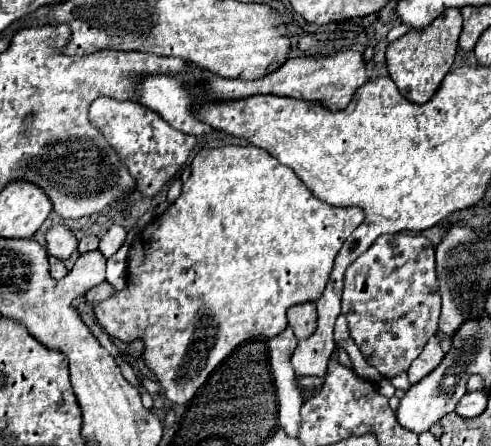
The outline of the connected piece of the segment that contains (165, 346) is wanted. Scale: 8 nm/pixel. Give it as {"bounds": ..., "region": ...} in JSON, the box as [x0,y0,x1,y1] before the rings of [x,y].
{"bounds":[93,145,363,403],"region":[[[229,145],[229,147],[221,147],[221,149],[201,149],[191,161],[191,177],[183,185],[181,197],[173,205],[169,205],[169,209],[165,213],[151,219],[151,223],[133,241],[133,247],[127,257],[129,285],[125,285],[123,291],[117,291],[117,295],[113,295],[111,299],[99,303],[93,309],[95,319],[111,337],[119,339],[121,343],[143,339],[145,341],[143,359],[149,365],[149,369],[155,373],[159,383],[165,385],[167,399],[171,403],[187,403],[199,391],[199,387],[205,383],[205,379],[211,375],[211,371],[239,343],[253,339],[253,337],[271,339],[271,337],[283,333],[287,327],[285,311],[291,305],[299,305],[305,301],[317,301],[323,295],[323,289],[333,271],[333,261],[335,261],[337,253],[341,251],[345,239],[355,231],[355,227],[361,225],[361,221],[363,221],[363,211],[359,207],[333,207],[333,205],[321,203],[317,197],[311,195],[311,191],[297,179],[297,175],[289,167],[281,165],[273,155],[265,153],[265,149],[261,149],[261,147]]]}

